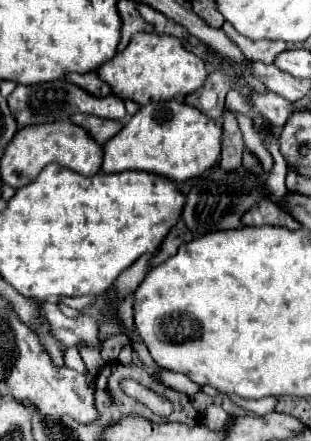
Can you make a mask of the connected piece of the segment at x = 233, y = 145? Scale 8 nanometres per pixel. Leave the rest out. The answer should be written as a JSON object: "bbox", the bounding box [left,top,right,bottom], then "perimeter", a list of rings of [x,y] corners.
{"bbox":[220,112,244,172],"perimeter":[[[224,112],[224,126],[222,126],[222,156],[220,156],[220,168],[224,172],[234,172],[242,164],[242,152],[244,142],[238,128],[238,122],[234,118],[234,112]]]}

